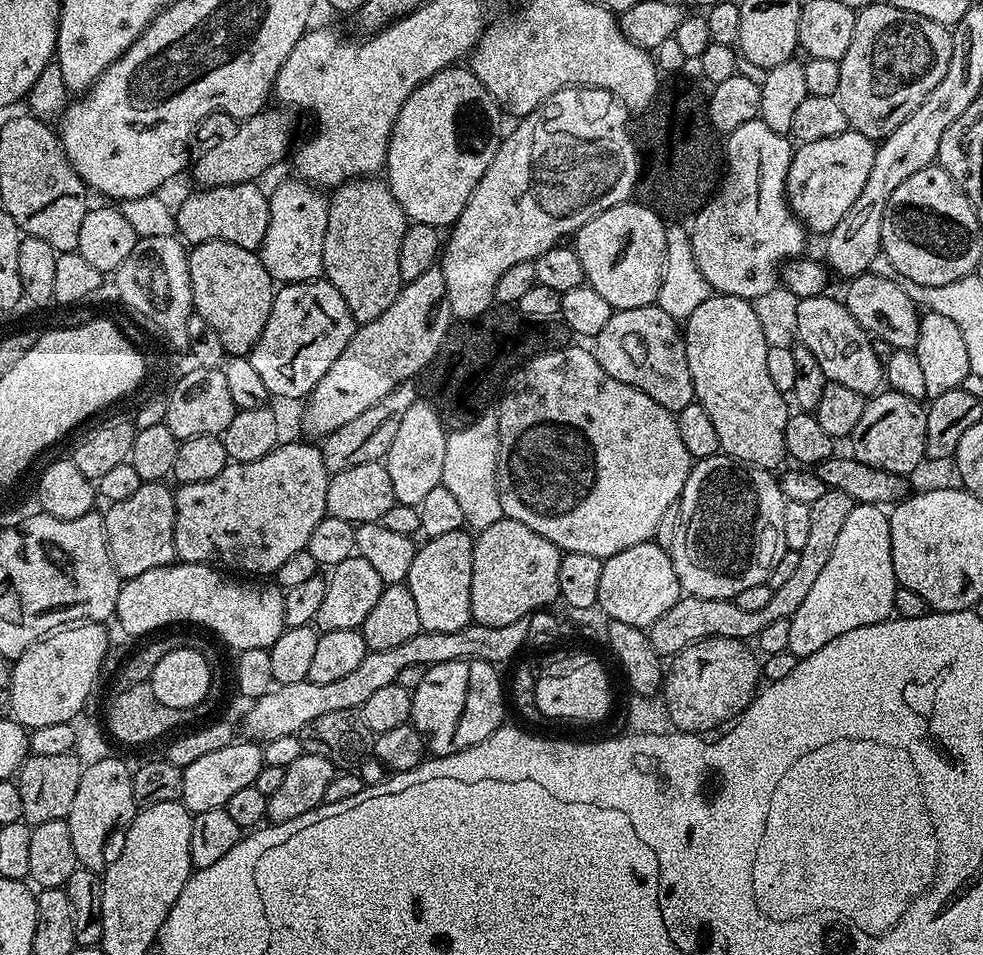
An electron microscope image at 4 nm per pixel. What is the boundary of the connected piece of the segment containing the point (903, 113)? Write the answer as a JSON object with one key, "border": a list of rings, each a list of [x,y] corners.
{"border":[[[873,2],[870,6],[859,9],[854,22],[854,38],[850,38],[850,50],[840,60],[842,78],[838,78],[836,100],[846,113],[846,122],[851,131],[866,134],[874,142],[879,142],[889,136],[924,99],[942,82],[946,70],[950,66],[952,53],[952,33],[947,27],[934,22],[925,16],[902,10],[891,2]]]}

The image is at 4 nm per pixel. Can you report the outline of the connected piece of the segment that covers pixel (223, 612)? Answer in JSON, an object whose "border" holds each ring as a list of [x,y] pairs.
{"border":[[[173,562],[146,570],[146,574],[138,574],[121,583],[114,620],[120,623],[122,631],[144,637],[152,634],[147,632],[155,628],[189,620],[209,628],[213,637],[220,636],[221,645],[229,644],[237,653],[270,649],[285,630],[284,593],[272,582],[243,584],[240,580],[243,579],[233,578],[210,564]]]}

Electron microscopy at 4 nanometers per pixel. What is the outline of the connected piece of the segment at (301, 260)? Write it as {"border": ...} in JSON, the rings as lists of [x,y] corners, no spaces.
{"border":[[[303,178],[284,180],[268,196],[270,222],[258,255],[273,281],[281,285],[321,279],[322,242],[326,242],[329,197]]]}

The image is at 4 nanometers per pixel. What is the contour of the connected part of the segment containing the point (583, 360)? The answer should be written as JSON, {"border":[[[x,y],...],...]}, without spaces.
{"border":[[[571,346],[568,351],[556,353],[556,356],[547,356],[543,360],[536,360],[527,371],[520,372],[508,391],[504,400],[503,412],[501,412],[501,460],[496,467],[496,481],[500,491],[500,501],[505,517],[510,520],[522,522],[522,526],[530,526],[534,534],[542,534],[561,553],[577,552],[578,554],[594,554],[601,558],[607,558],[618,554],[622,550],[630,550],[630,546],[647,544],[653,539],[658,520],[668,516],[673,511],[674,505],[679,501],[682,490],[686,486],[686,478],[693,466],[692,455],[686,450],[682,437],[678,435],[678,426],[673,413],[667,412],[654,398],[646,398],[642,390],[634,386],[626,386],[618,382],[618,378],[610,378],[602,366],[598,366],[595,351],[578,346]]]}

